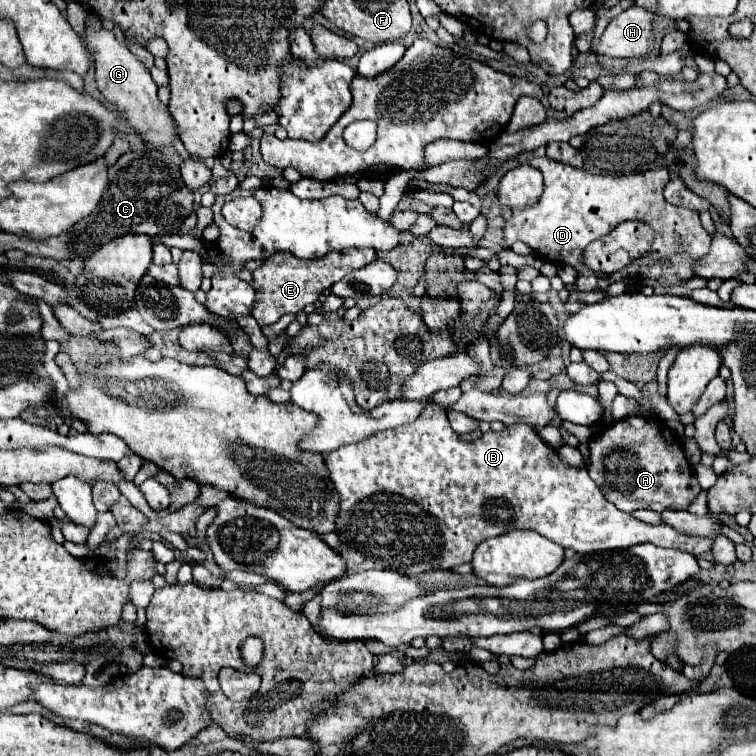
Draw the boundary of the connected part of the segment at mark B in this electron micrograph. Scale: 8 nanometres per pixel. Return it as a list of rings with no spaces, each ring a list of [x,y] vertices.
[[[426,401],[422,415],[410,425],[402,425],[402,427],[396,427],[396,429],[380,431],[378,435],[372,435],[370,439],[364,439],[364,441],[354,443],[354,445],[344,445],[344,447],[332,451],[326,457],[326,467],[330,471],[330,479],[332,479],[334,487],[336,487],[336,491],[340,493],[340,513],[338,513],[338,519],[336,519],[336,533],[340,535],[340,541],[342,541],[342,549],[338,553],[344,555],[344,559],[348,563],[348,573],[360,573],[364,569],[390,569],[390,571],[402,571],[404,575],[422,575],[422,573],[428,573],[428,571],[434,571],[434,569],[454,569],[456,565],[472,561],[472,555],[474,555],[476,547],[484,539],[498,537],[498,535],[504,535],[504,533],[514,531],[514,529],[536,529],[540,535],[552,539],[554,543],[560,543],[562,547],[570,547],[576,553],[626,549],[626,547],[640,545],[640,543],[654,543],[658,547],[682,549],[682,551],[688,551],[688,553],[698,557],[698,555],[710,553],[710,549],[714,545],[714,539],[710,539],[710,537],[690,537],[690,535],[682,535],[682,533],[674,531],[668,525],[648,525],[644,521],[634,519],[630,513],[624,513],[624,511],[616,509],[612,503],[608,503],[604,499],[604,495],[598,491],[596,483],[590,479],[586,469],[568,467],[558,457],[558,453],[550,445],[546,445],[538,437],[538,433],[534,429],[530,429],[526,425],[504,427],[504,431],[500,431],[500,433],[488,431],[476,441],[462,441],[462,437],[450,427],[446,411],[434,401]]]

